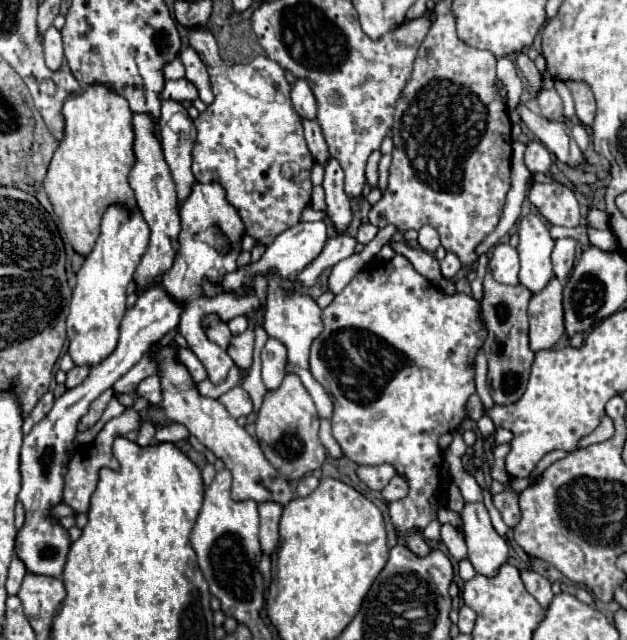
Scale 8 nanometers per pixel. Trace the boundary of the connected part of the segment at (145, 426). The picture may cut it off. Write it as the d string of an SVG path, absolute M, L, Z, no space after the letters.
M142 419L142 427L140 427L140 431L138 431L138 443L140 443L142 447L154 443L154 441L152 441L152 429L154 429L154 425L148 423L146 419Z

